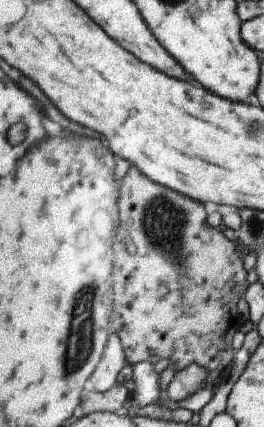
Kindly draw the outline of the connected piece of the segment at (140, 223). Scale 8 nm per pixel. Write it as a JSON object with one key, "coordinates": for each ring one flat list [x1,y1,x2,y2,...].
{"coordinates":[[133,166,119,180,117,206,114,313,109,330,119,338,127,365,153,359,153,356,158,360,167,358,175,374,189,363,197,363,206,372,201,389,213,392,229,376,233,354,231,338,245,321,235,309,237,300,244,296,248,287,239,248,228,241,217,227,206,223,202,203,147,180]]}

